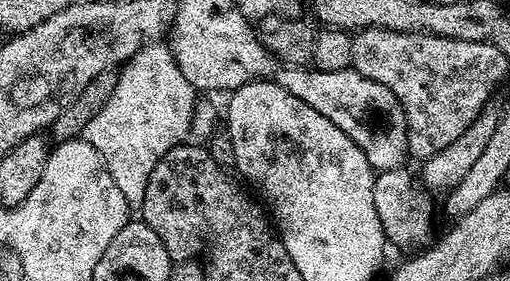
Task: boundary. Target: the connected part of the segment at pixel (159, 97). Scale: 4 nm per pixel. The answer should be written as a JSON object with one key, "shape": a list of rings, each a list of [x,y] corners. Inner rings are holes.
{"shape":[[[147,42],[118,69],[119,77],[101,114],[85,126],[82,139],[88,140],[101,154],[113,182],[117,182],[128,205],[142,205],[145,186],[153,166],[170,148],[188,139],[197,103],[195,87],[185,80],[185,74],[172,58],[171,51],[159,42]]]}

